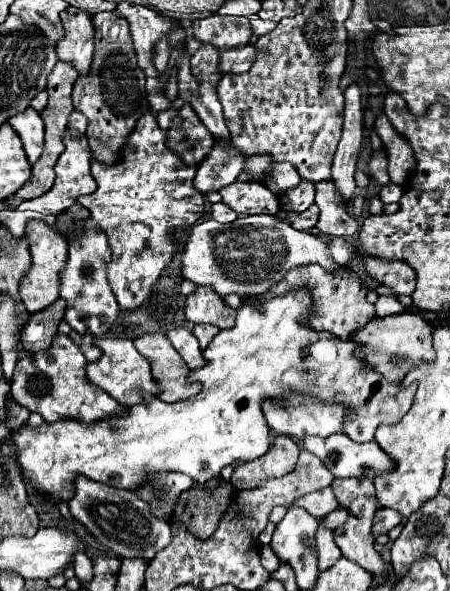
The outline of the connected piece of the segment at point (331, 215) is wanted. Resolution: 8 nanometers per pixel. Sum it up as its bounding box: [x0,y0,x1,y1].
[315,183,359,237]

